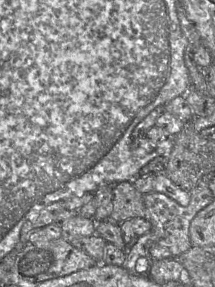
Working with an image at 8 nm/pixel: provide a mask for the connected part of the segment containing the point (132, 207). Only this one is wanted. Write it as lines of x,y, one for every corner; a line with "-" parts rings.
132,181
113,186
112,212
108,220
121,224
131,218
145,218
144,195
136,190

